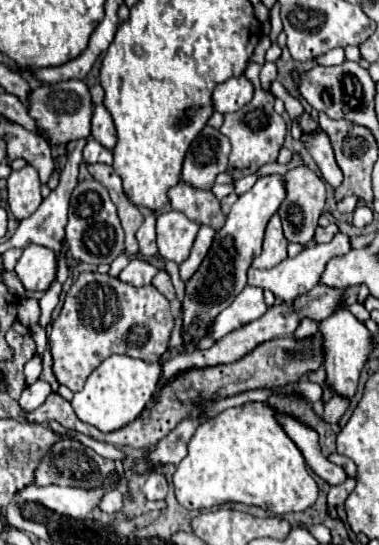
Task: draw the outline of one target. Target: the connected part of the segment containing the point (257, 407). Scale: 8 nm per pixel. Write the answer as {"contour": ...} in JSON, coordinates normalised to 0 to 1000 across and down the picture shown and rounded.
{"contour":[[[704,736],[594,750],[588,758],[530,776],[499,809],[493,839],[467,853],[456,886],[467,919],[499,938],[551,934],[583,923],[636,923],[747,945],[768,938],[805,938],[836,919],[836,886],[810,861],[799,831],[763,806],[747,780],[731,772],[731,754]]]}

